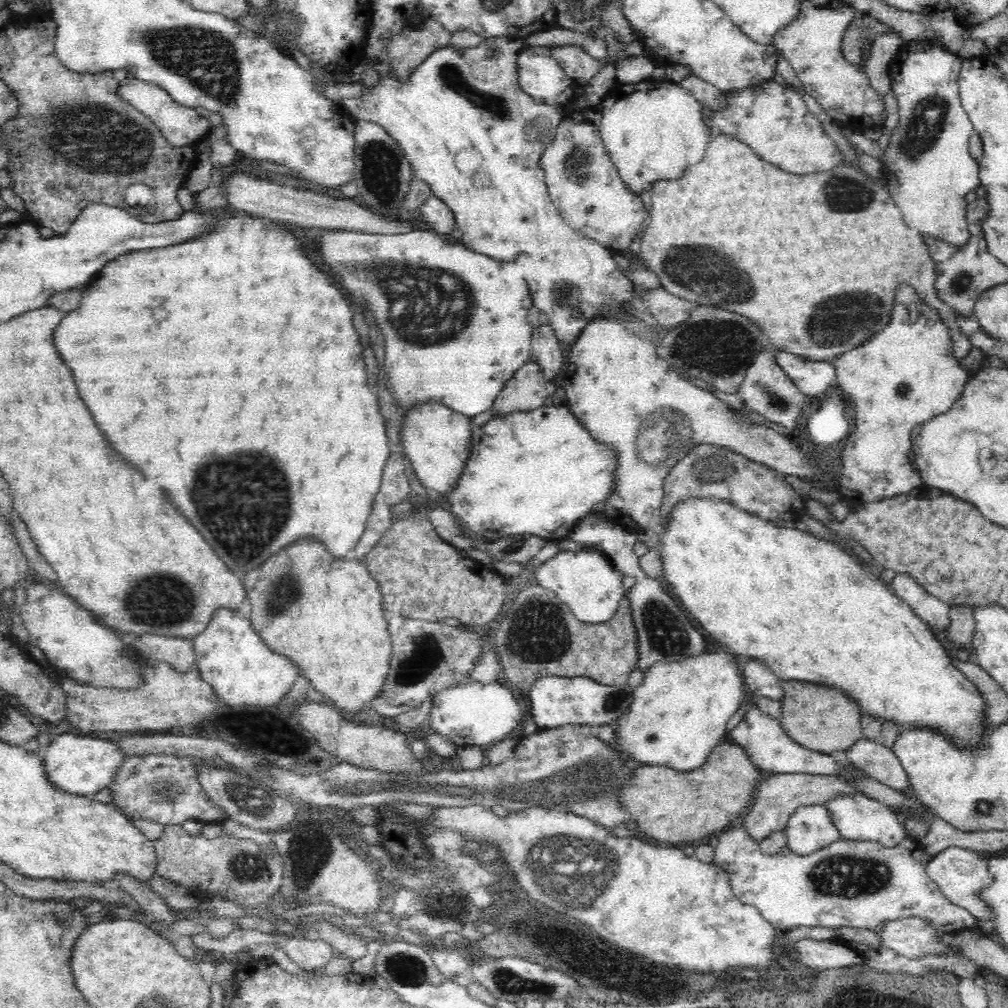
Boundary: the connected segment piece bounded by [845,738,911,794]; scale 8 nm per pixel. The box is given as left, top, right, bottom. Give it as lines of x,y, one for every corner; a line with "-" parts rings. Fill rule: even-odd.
862,738
845,752
852,765
863,774
876,779
887,787
911,794
910,781
906,769
894,752
883,743

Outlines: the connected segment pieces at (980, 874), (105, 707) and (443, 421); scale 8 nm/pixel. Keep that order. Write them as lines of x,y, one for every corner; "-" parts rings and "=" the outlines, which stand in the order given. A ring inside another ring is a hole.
951,846
928,858
925,862
925,869
927,875
940,887
946,898
971,912
975,920
992,920
994,918
980,897
982,892
994,882
994,877
989,869
989,859
985,858
983,853
980,855
970,849
=
150,658
142,664
142,672
145,684
140,689
94,688
68,677
60,681
67,699
67,720
73,730
104,736
110,735
108,732
177,732
182,727
202,723
217,709
218,695
203,680
196,662
188,672
177,672
170,663
=
433,400
414,404
403,416
403,452
406,453
413,472
424,488
447,496
454,490
454,484
458,482
458,476
462,475
470,456
470,438
474,428
472,418

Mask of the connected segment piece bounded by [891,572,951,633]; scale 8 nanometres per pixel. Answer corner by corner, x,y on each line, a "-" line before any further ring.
896,573
891,582
892,591
935,632
949,627
951,604
932,596
921,584
918,584
908,573

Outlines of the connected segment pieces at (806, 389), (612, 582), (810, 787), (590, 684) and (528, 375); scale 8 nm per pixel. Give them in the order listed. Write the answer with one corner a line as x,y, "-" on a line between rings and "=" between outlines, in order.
780,350
775,352
775,359
788,378
808,396
824,396
837,376
835,366
830,361
808,360
=
592,546
577,551
562,550
535,568
537,584
555,592
578,620
590,624
612,620
620,602
628,596
628,591
622,589
622,578
624,575
614,569
608,556
=
838,773
831,775
768,774
762,776
761,782
757,784
750,807
743,814
742,825
746,827
748,835
752,835
752,839
760,842
771,832
784,831
786,824
798,808
817,804
825,805
830,800
834,800
836,796
855,793
854,785
=
544,676
530,690
530,712
539,729
556,728
564,724
601,726
615,724
630,709
635,688
628,685
602,685
590,677
=
532,358
528,364
514,372
514,376
496,397
491,408
493,416
530,411
544,406
546,381
543,368

